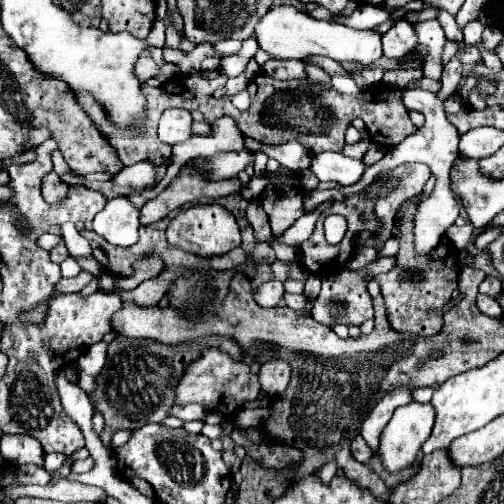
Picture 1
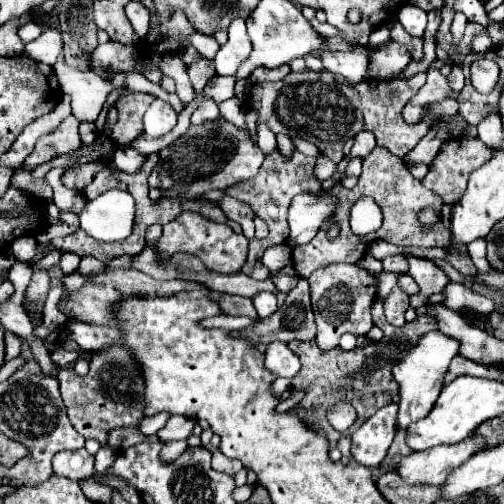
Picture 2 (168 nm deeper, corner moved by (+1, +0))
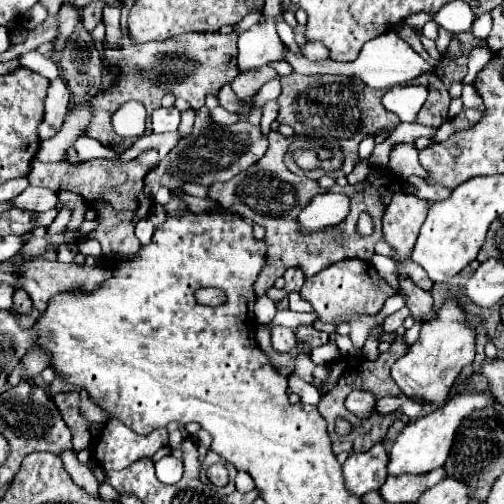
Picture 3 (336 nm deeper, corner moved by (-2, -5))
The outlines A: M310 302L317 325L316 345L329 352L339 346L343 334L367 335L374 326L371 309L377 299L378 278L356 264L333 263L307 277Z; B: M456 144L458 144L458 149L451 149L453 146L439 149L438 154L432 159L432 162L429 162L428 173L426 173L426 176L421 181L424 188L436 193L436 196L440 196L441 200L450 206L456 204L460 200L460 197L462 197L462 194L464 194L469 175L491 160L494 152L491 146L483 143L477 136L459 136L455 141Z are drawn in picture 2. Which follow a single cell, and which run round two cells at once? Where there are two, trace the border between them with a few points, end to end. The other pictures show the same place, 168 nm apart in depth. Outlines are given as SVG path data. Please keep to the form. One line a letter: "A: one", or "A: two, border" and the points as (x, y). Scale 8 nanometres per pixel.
A: one
B: one

